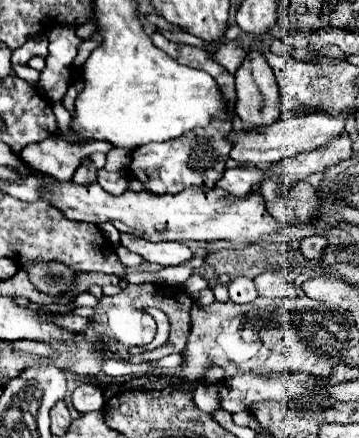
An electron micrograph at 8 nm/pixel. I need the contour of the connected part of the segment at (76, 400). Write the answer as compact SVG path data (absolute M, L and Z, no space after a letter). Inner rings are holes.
M83 383L71 393L71 401L79 413L89 413L89 411L99 411L105 403L103 399L103 389L99 385L89 385Z

